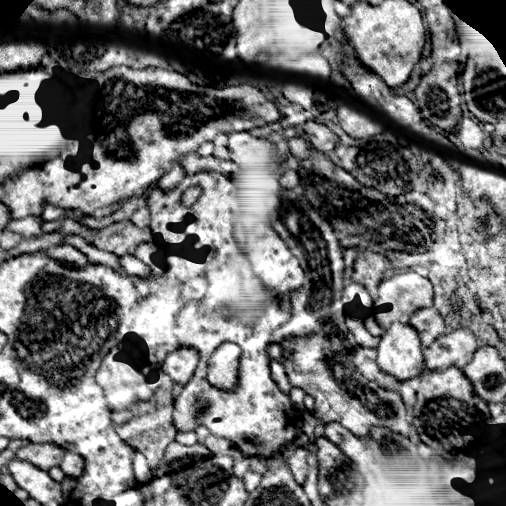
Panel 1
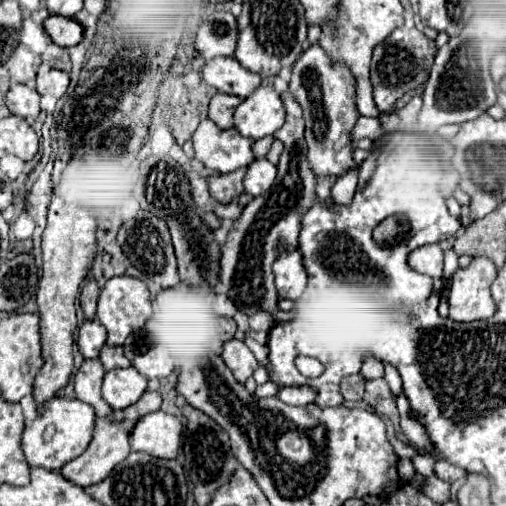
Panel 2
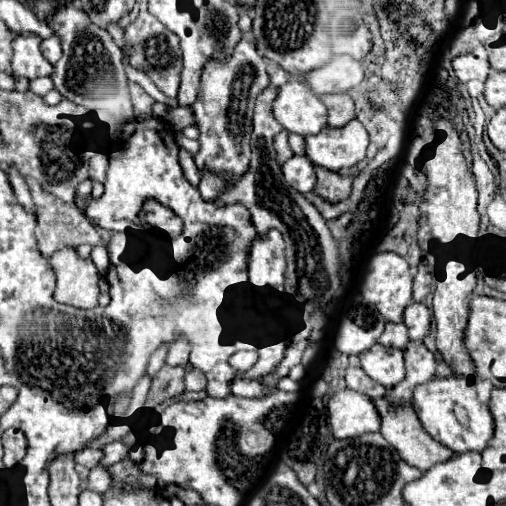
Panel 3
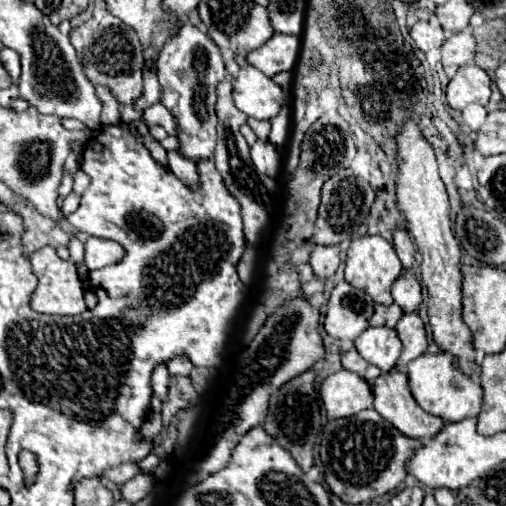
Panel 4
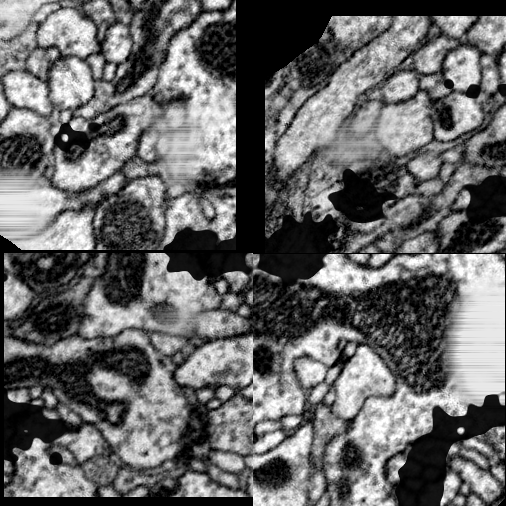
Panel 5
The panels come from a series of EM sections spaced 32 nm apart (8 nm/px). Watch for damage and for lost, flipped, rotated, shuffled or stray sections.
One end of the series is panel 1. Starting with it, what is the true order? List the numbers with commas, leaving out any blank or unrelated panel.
1, 3, 2, 4, 5

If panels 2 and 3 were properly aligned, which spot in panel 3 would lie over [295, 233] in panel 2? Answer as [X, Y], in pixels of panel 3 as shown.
[260, 228]

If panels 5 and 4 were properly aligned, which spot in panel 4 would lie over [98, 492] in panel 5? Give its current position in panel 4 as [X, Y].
[188, 363]

